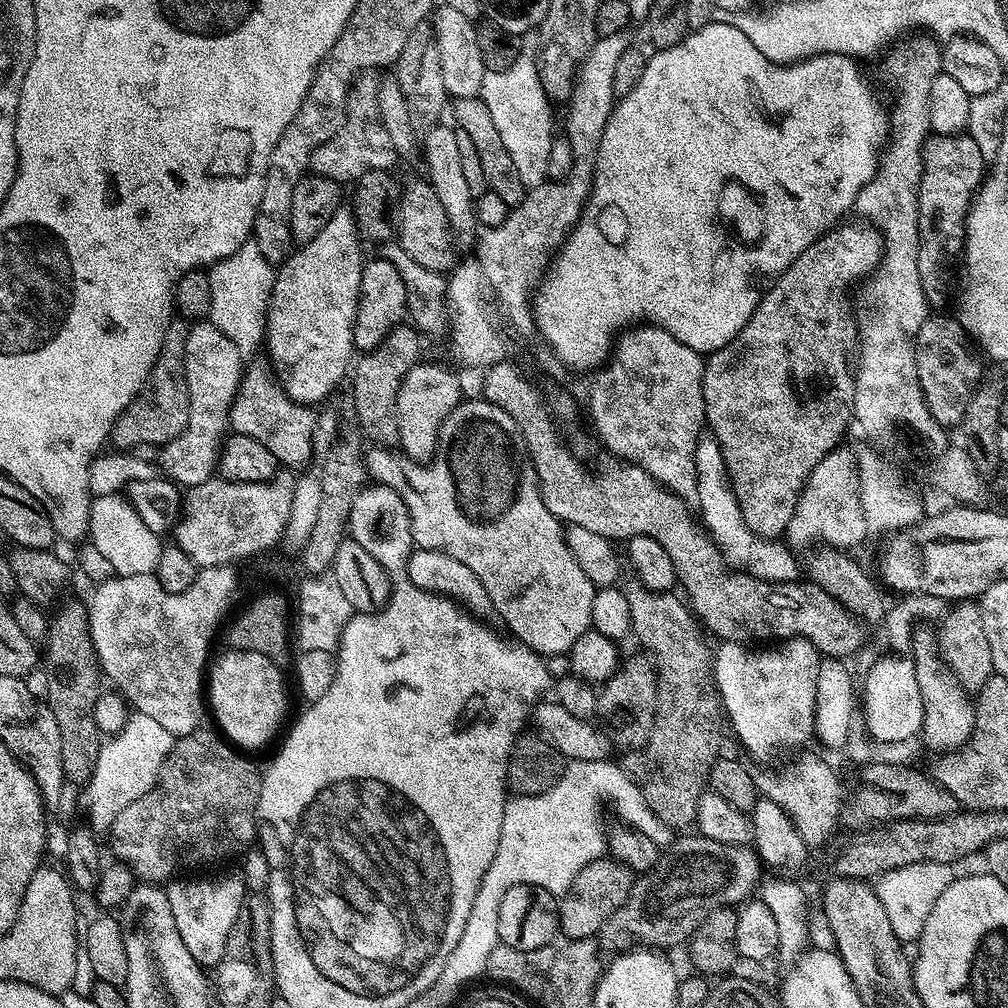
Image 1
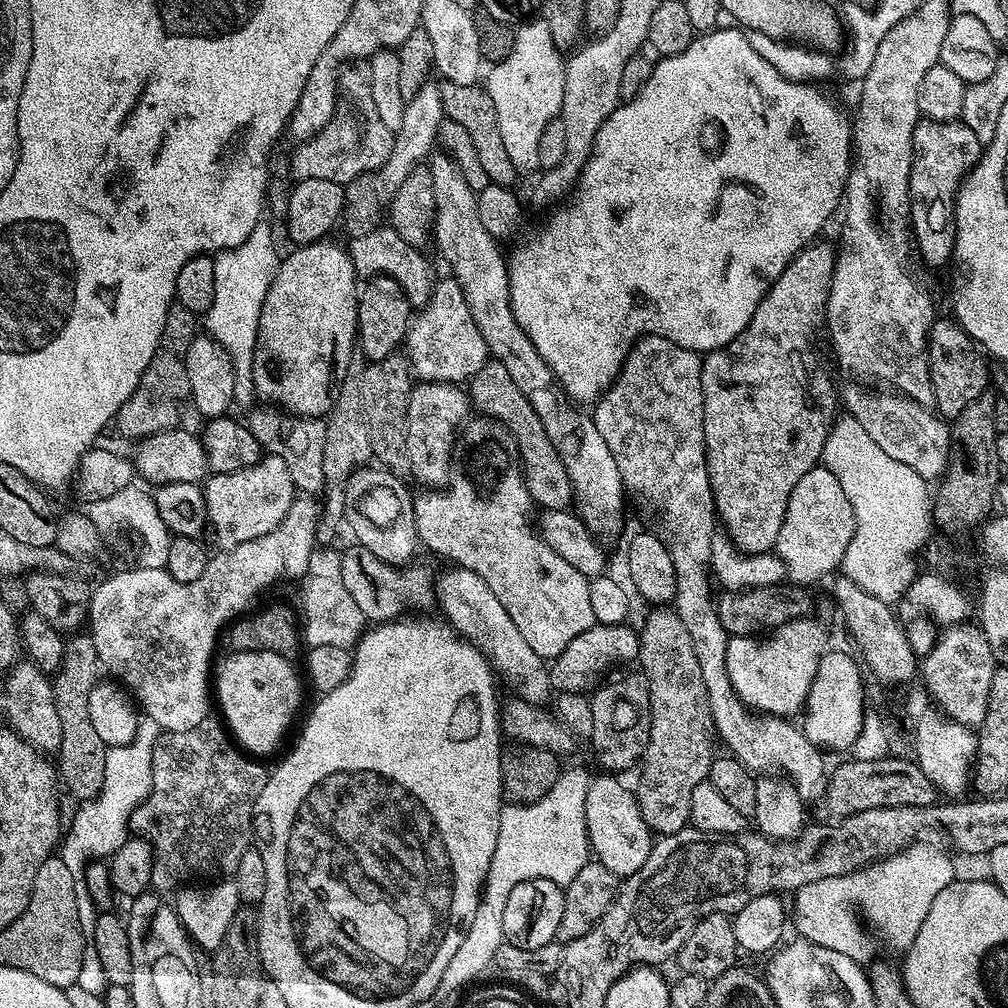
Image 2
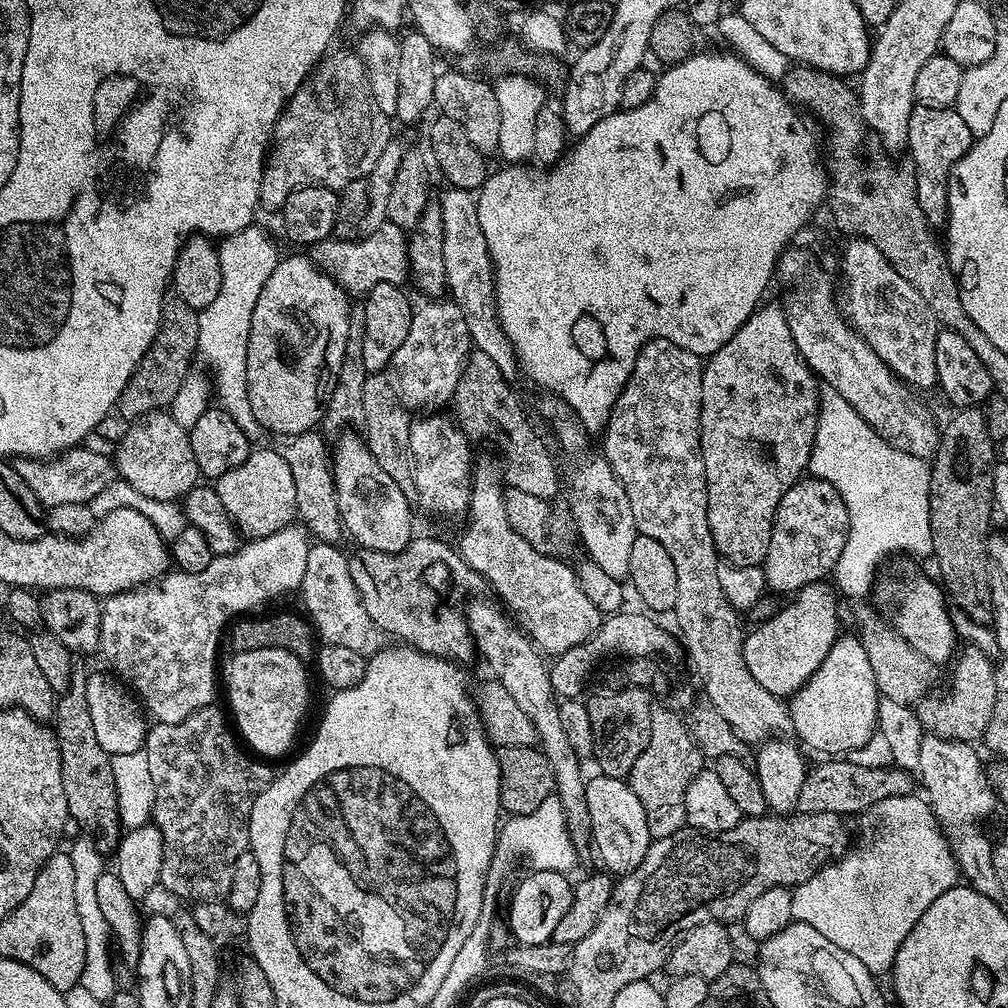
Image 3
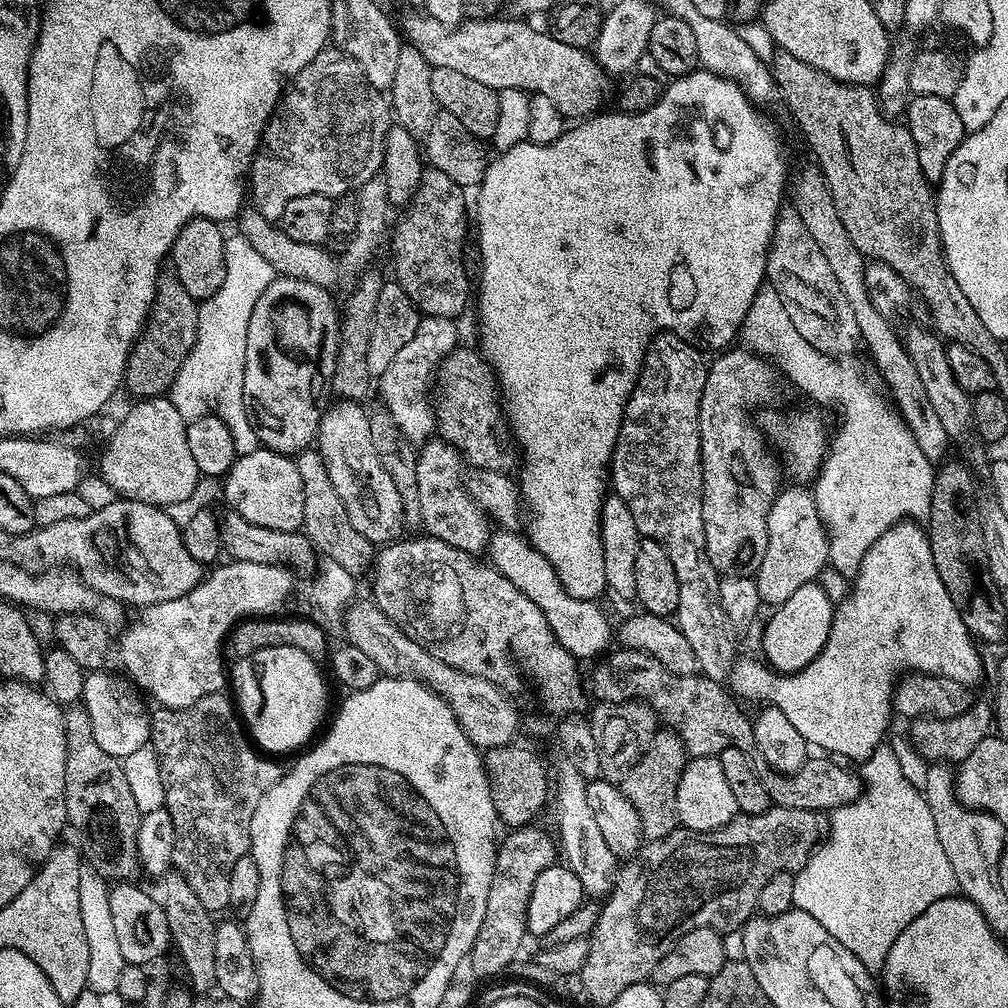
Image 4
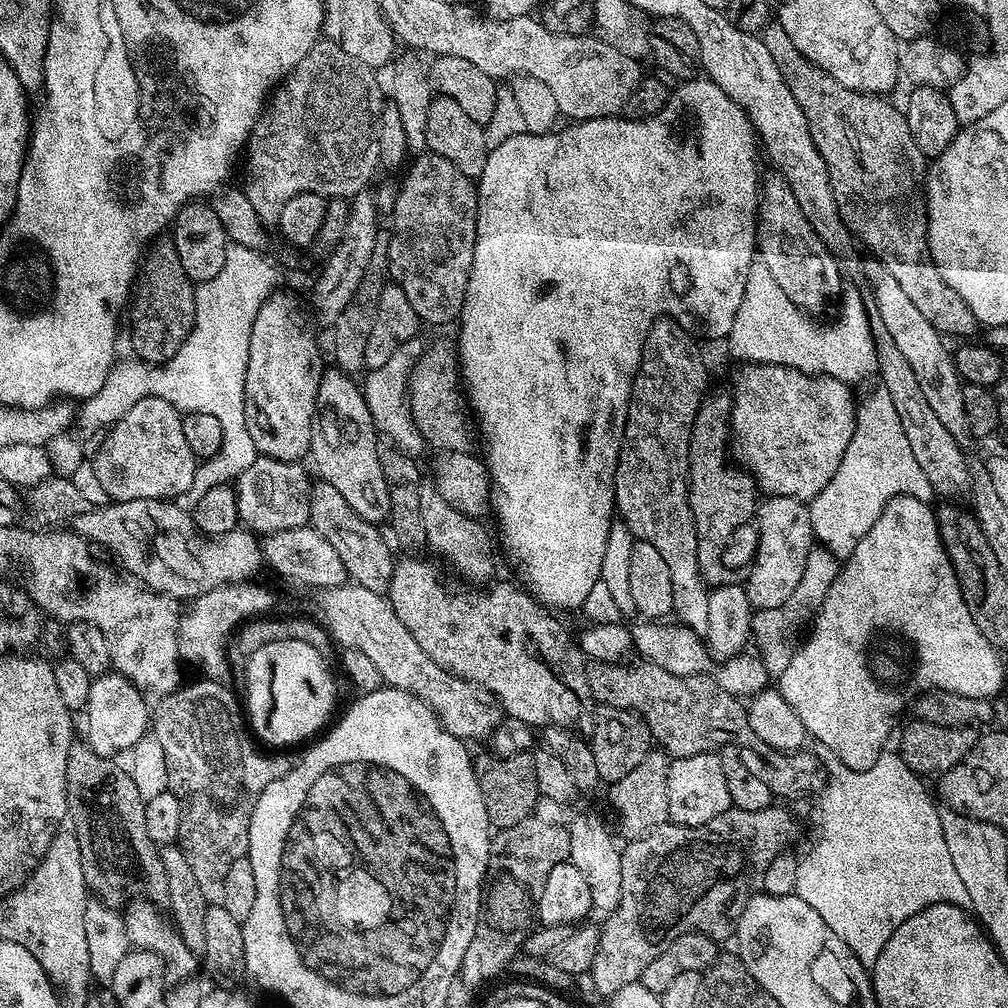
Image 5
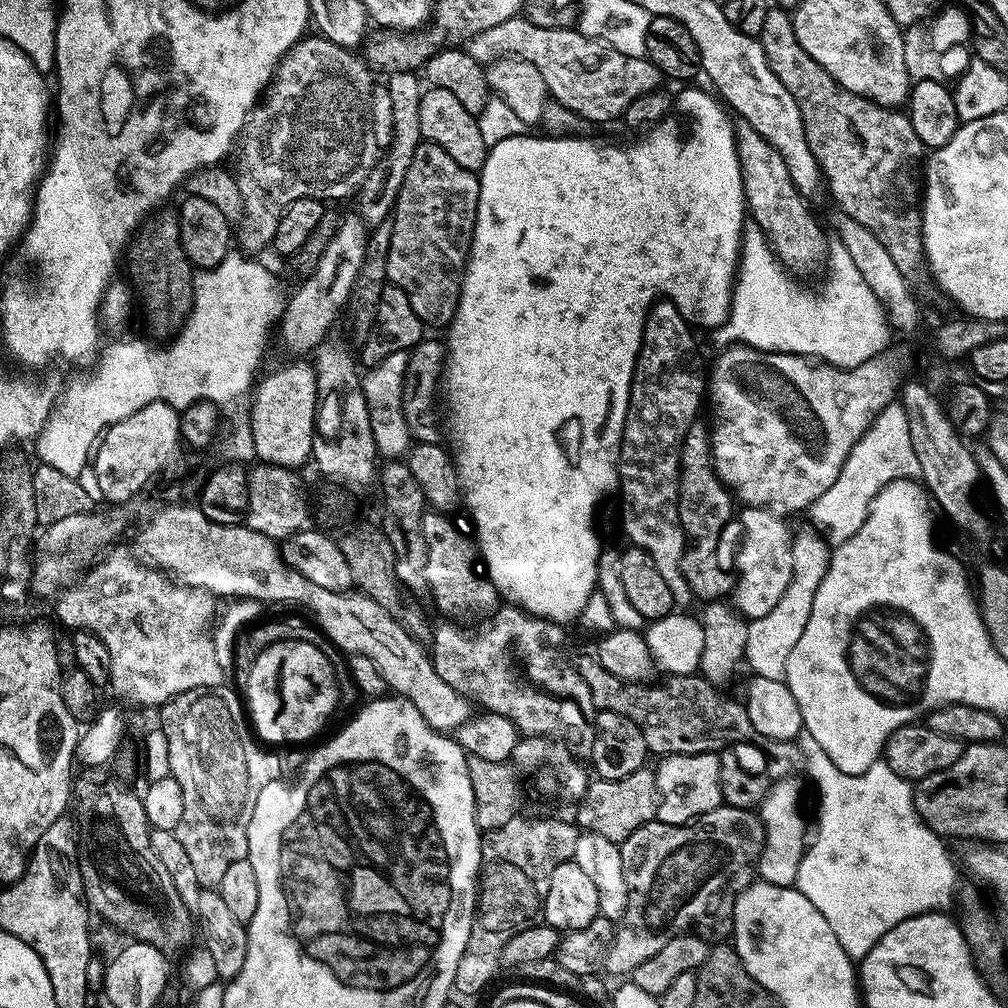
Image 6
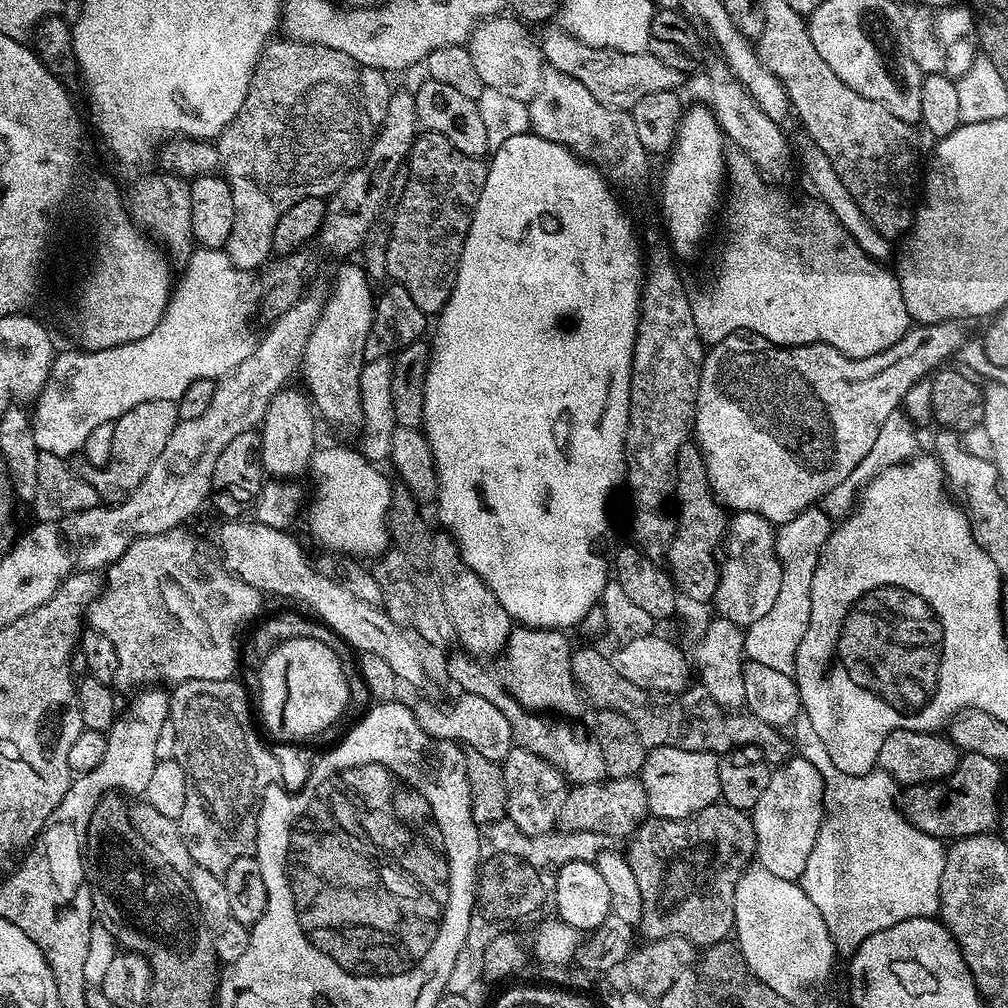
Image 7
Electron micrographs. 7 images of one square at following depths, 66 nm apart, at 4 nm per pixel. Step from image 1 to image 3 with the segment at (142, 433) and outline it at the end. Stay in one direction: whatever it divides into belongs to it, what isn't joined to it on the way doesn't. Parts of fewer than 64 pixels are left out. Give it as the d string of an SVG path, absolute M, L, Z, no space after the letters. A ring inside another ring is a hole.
M178 295L165 296L162 318L158 322L158 334L154 334L150 350L146 350L142 362L138 362L126 390L120 396L118 412L121 412L128 422L135 422L145 416L151 416L153 412L171 409L178 390L182 390L184 381L193 371L192 355L197 355L199 346L200 313L186 306L186 302L182 302Z

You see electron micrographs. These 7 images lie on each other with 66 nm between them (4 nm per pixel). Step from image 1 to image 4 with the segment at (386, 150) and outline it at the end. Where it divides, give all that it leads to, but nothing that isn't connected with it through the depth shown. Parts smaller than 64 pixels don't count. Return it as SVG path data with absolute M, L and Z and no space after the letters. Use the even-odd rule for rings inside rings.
M326 46L290 81L276 105L275 113L264 127L260 147L252 157L250 176L250 204L271 221L286 210L290 198L302 194L322 194L339 198L364 185L384 166L384 139L388 136L390 104L366 78L362 66L335 46Z

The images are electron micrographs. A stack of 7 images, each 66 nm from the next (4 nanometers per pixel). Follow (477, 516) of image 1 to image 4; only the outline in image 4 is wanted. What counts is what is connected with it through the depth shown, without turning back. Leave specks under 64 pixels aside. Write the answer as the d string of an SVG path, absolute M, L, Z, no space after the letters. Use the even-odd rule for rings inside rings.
M498 530L489 537L486 549L487 555L490 554L489 563L539 606L547 624L552 627L556 640L566 651L576 658L598 655L611 640L614 640L613 629L608 629L608 620L599 608L599 603L574 598L565 591L549 560L533 548L527 539L516 535L518 534L510 530Z

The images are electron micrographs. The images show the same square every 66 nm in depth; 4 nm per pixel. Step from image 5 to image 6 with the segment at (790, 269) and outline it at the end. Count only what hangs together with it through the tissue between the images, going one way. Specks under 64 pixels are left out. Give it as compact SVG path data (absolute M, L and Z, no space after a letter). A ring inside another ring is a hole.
M739 121L735 129L745 201L751 217L753 214L755 218L755 225L767 235L777 259L784 264L821 261L827 253L827 235L824 236L817 220L810 213L807 199L794 186L782 154L749 123Z

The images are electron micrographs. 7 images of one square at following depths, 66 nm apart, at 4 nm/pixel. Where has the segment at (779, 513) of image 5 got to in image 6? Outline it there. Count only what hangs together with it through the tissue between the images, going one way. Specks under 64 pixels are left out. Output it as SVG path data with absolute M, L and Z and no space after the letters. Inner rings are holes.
M745 507L743 511L740 520L744 523L744 545L736 556L734 607L748 620L757 620L778 606L782 594L786 594L786 586L790 586L793 533L788 532L780 521L783 519L769 509Z

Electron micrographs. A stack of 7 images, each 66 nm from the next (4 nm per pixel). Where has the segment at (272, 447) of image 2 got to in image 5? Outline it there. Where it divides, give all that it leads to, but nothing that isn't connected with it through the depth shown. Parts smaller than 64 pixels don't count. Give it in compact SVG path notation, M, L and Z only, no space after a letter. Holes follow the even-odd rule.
M317 479L312 485L310 494L310 525L322 538L326 538L338 552L342 564L348 572L348 580L364 580L364 576L372 576L372 572L380 572L380 580L392 575L388 573L388 558L394 554L393 549L384 541L381 529L362 519L354 510L348 508L346 498L334 490L326 481Z

